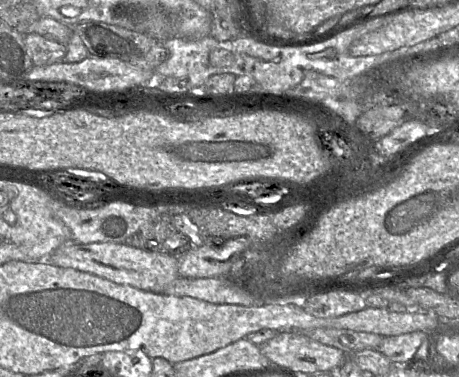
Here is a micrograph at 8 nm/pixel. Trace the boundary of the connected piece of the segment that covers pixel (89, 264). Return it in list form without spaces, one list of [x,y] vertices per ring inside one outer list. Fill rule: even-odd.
[[[66,242],[54,250],[46,261],[58,267],[91,273],[116,283],[130,285],[154,293],[165,292],[169,284],[180,276],[177,256],[144,250],[125,243]]]

